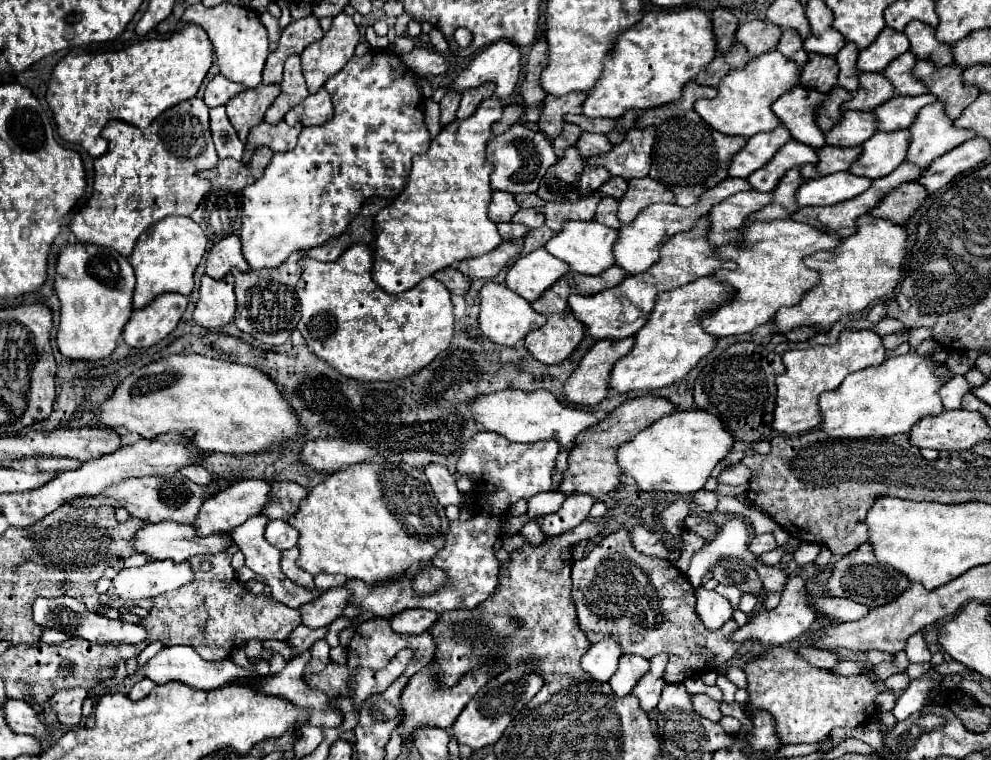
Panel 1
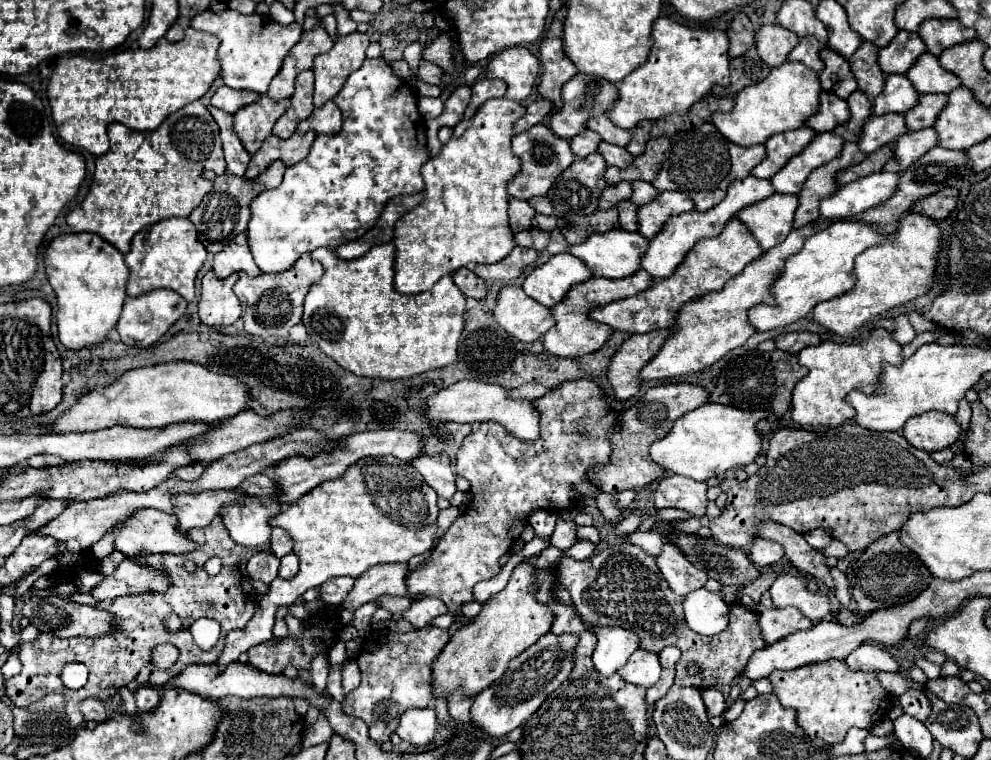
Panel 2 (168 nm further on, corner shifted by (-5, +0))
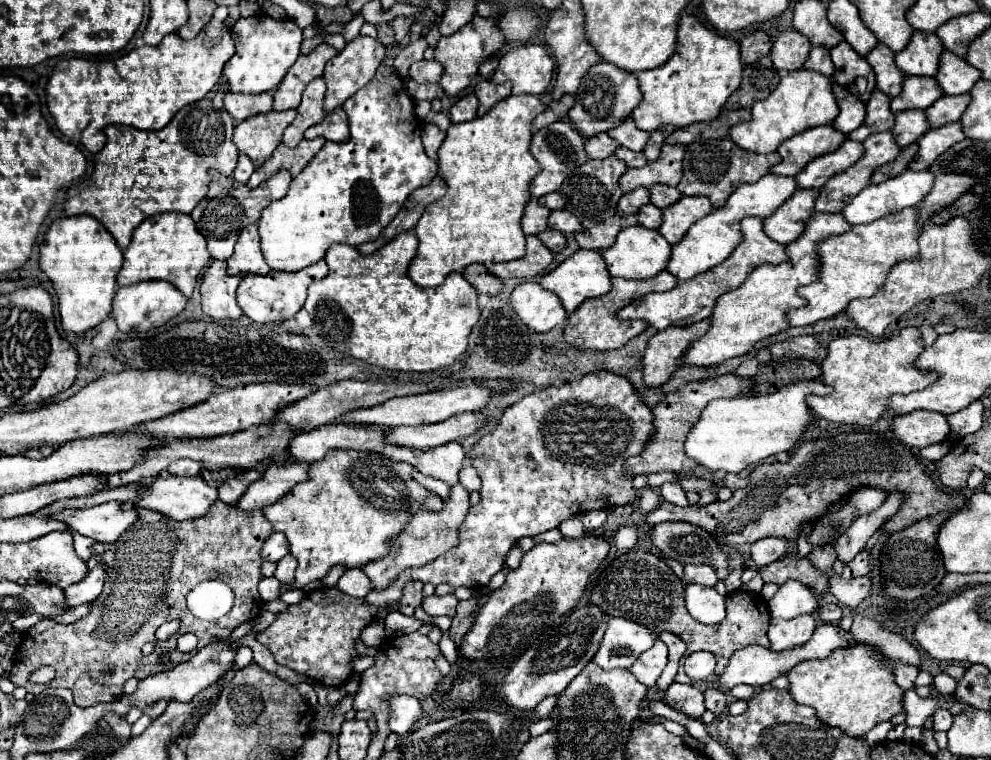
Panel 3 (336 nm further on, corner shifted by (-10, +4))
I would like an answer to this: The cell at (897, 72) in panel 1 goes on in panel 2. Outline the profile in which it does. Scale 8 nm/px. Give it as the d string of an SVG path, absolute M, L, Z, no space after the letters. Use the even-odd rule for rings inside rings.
M926 52L924 56L920 56L916 60L916 64L908 70L906 74L910 78L910 82L914 84L914 88L920 92L920 94L950 94L952 90L960 88L962 82L956 74L944 70L938 62L936 56L932 56L930 52Z

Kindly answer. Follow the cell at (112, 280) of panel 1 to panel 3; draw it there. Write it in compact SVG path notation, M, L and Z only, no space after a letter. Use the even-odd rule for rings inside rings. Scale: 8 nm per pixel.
M91 216L59 218L53 222L41 244L39 266L53 282L59 296L59 314L65 332L83 334L111 316L123 252L101 222Z

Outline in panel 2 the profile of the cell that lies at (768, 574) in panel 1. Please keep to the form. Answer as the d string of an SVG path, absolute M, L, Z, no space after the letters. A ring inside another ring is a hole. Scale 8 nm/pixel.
M780 574L772 584L772 602L774 608L794 606L812 622L820 622L826 614L830 614L830 600L824 592L812 594L806 588L804 578L794 574Z

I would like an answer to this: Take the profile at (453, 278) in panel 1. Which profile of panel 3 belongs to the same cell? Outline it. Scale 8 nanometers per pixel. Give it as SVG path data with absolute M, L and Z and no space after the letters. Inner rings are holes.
M471 264L463 270L463 278L477 290L477 294L489 294L489 296L497 296L503 288L503 282L489 274L485 270L483 264Z

